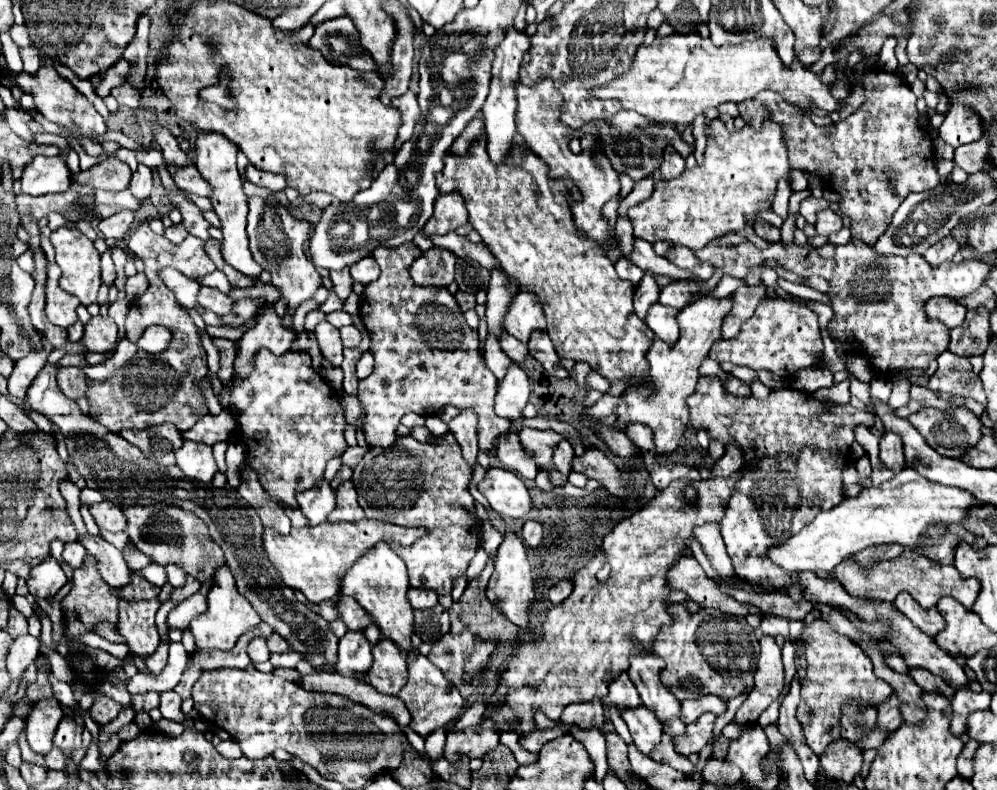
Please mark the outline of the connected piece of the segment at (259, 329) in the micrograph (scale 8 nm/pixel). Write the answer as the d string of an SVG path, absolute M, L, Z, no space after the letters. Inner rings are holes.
M269 308L237 342L239 352L235 358L235 372L239 376L249 376L255 352L259 352L259 348L269 348L271 352L275 352L275 356L281 356L289 350L295 336L295 330L285 326L283 320Z

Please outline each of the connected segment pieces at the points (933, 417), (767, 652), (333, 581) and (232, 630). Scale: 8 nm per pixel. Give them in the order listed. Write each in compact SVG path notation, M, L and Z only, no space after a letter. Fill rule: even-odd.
M963 406L949 408L945 412L937 408L921 408L919 412L911 414L907 420L921 432L921 436L927 440L931 448L935 448L939 454L949 456L949 458L961 458L961 454L967 448L971 448L975 440L981 438L981 420Z
M771 636L761 638L761 656L755 670L755 686L749 692L749 698L741 704L735 714L735 724L745 728L757 722L763 710L779 698L783 690L783 662L781 648Z
M363 518L359 522L323 522L313 528L291 528L287 536L273 528L265 528L263 550L267 552L271 566L289 588L301 590L309 602L321 604L339 594L339 580L343 578L343 572L347 572L347 568L351 568L351 564L355 564L367 548L373 548L379 540L411 544L423 534L423 528L403 528L389 522Z
M227 566L219 568L219 572L215 572L213 576L213 586L207 594L207 602L209 608L203 616L197 616L191 624L189 624L189 632L195 636L195 646L197 650L207 650L207 648L217 648L217 650L231 650L235 646L235 642L239 640L241 634L245 634L249 628L257 626L261 622L259 614L253 610L253 606L245 600L245 596L239 594L233 574Z

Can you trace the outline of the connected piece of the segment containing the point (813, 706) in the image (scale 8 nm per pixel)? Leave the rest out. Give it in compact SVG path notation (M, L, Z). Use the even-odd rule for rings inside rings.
M813 620L811 624L805 624L799 640L803 642L805 650L807 674L805 680L799 680L801 702L797 708L797 720L803 728L805 744L817 756L821 756L827 744L841 738L841 706L847 700L861 700L863 704L881 704L891 696L891 686L873 674L873 664L869 656L857 644L853 644L847 636L841 636L831 630L831 626L823 620Z

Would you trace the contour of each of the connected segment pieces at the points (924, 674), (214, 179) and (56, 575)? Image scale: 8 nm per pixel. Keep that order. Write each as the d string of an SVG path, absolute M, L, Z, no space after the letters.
M909 668L909 678L921 686L927 692L943 692L943 696L951 698L951 688L947 688L947 684L943 684L943 680L939 680L939 676L931 676L931 672L923 670L923 668Z
M201 132L197 136L195 148L197 148L197 170L213 188L209 200L213 204L215 214L221 220L221 232L223 232L221 254L225 258L225 262L231 264L235 270L239 270L241 274L259 282L259 274L263 272L263 268L253 260L251 250L249 250L249 236L245 232L249 208L247 208L247 196L243 192L243 180L241 180L241 174L239 174L237 162L235 162L239 148L233 142L229 142L223 134L215 134L215 132Z
M47 558L43 564L33 568L33 578L27 580L27 588L33 596L51 600L67 582L61 564L55 558Z

